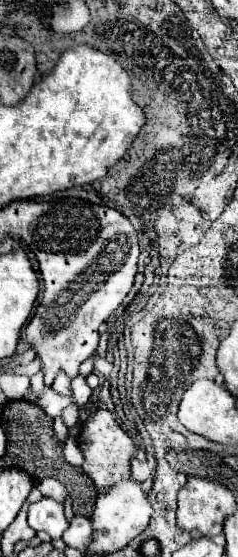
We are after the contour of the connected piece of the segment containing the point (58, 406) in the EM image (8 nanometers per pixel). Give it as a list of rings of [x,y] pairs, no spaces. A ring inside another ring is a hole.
[[[45,388],[43,390],[43,394],[39,394],[39,396],[35,396],[31,390],[25,394],[25,398],[27,400],[31,400],[31,402],[35,402],[35,404],[39,404],[49,416],[53,416],[53,418],[57,418],[57,416],[61,416],[61,412],[73,402],[73,398],[71,396],[61,396],[61,394],[57,394],[53,388]]]

